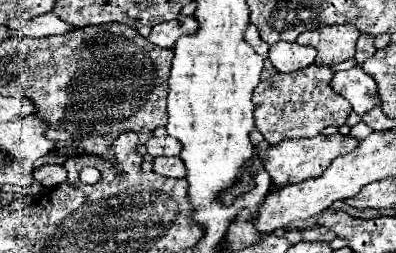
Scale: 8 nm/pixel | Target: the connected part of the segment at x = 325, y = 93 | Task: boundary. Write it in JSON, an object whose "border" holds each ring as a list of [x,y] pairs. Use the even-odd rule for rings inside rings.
{"border":[[[310,65],[294,73],[274,73],[266,81],[260,81],[260,85],[254,91],[252,103],[254,103],[254,121],[264,139],[270,145],[276,145],[284,139],[314,137],[328,125],[332,127],[344,125],[346,117],[352,113],[352,107],[344,97],[332,93],[330,89],[332,77],[334,77],[332,67]]]}

